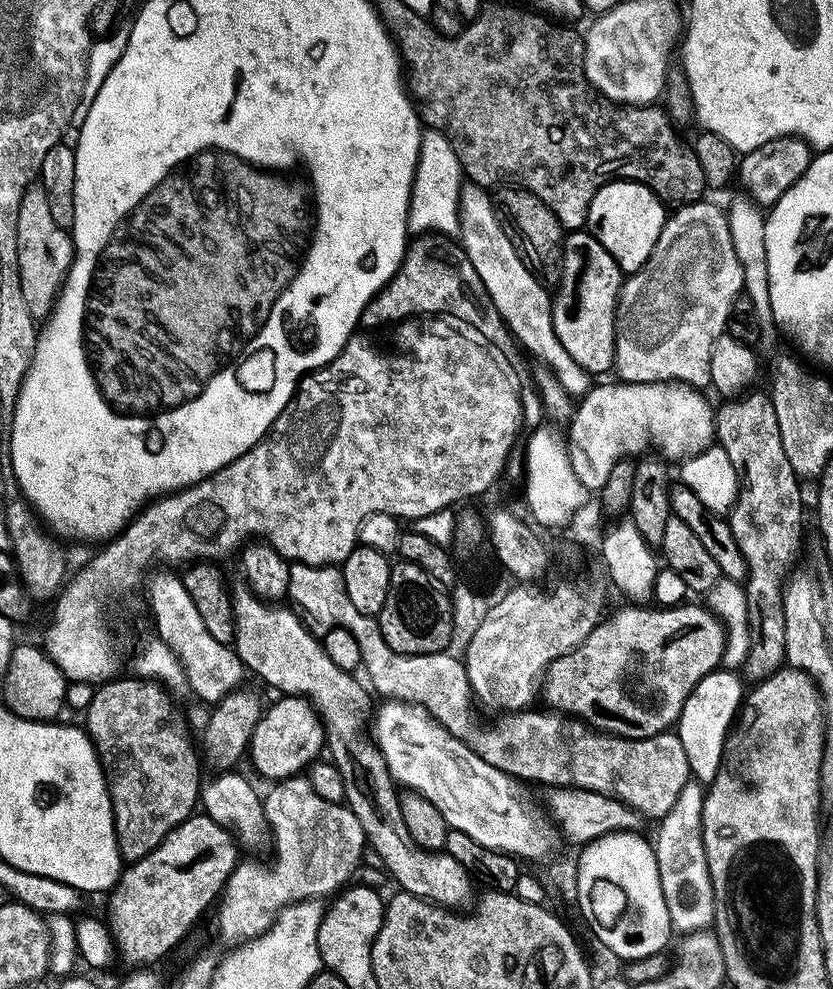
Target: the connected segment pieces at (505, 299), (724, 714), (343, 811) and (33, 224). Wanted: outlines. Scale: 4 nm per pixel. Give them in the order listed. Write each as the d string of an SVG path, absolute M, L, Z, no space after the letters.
M468 182L465 183L464 190L460 194L460 235L464 253L474 262L474 270L478 270L478 278L482 278L482 286L490 294L494 306L500 314L504 323L509 328L511 335L518 338L519 342L538 359L542 360L544 366L555 376L556 380L566 389L568 395L573 398L582 398L591 391L592 377L588 372L582 370L574 358L567 354L566 348L558 342L557 331L554 330L553 322L553 297L548 297L545 281L541 280L528 264L520 257L519 250L510 242L508 231L496 215L496 206L493 197L485 189Z
M717 670L711 672L697 686L694 694L686 702L682 710L682 718L678 725L678 735L682 746L686 746L686 758L692 763L693 777L704 786L716 783L716 776L724 765L724 754L730 744L732 723L736 720L740 708L746 704L746 688L732 670Z
M303 775L294 776L275 785L272 793L264 800L265 814L268 818L270 840L276 843L276 861L273 864L259 864L256 860L241 859L234 874L228 879L220 908L220 936L224 939L225 949L256 940L274 926L274 922L291 904L304 901L323 901L323 896L332 898L349 883L348 879L360 868L364 860L364 848L369 847L368 836L362 822L343 803L335 804L316 793L316 788Z
M40 186L29 188L18 214L18 272L22 278L22 295L37 322L47 321L60 299L66 278L76 257L76 244L71 231L58 226L50 211L47 194Z

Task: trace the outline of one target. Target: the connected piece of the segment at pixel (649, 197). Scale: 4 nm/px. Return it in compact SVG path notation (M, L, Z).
M618 180L607 184L594 198L586 221L591 235L618 262L621 272L641 272L662 238L662 230L668 225L669 209L645 184L634 184L631 180Z

